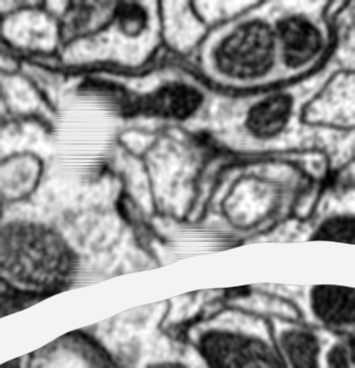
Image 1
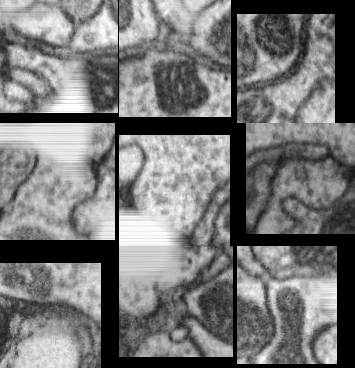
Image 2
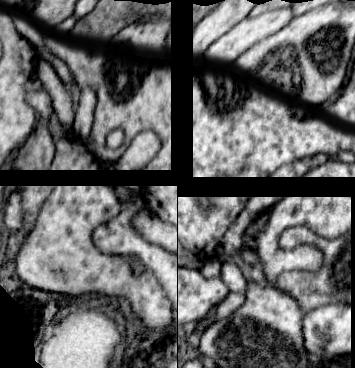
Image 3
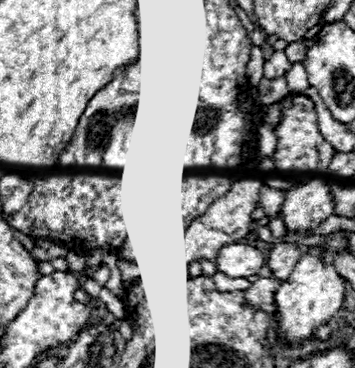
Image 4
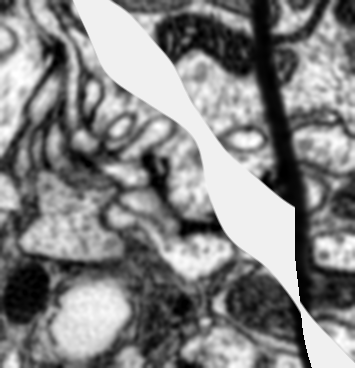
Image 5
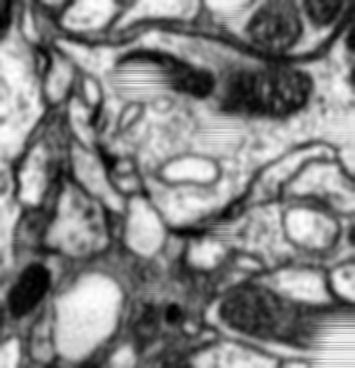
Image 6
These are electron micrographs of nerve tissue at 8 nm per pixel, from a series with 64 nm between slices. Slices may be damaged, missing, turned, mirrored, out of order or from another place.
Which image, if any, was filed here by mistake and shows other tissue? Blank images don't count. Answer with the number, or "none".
4

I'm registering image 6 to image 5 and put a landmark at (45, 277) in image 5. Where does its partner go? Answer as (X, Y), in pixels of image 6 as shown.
(45, 278)

